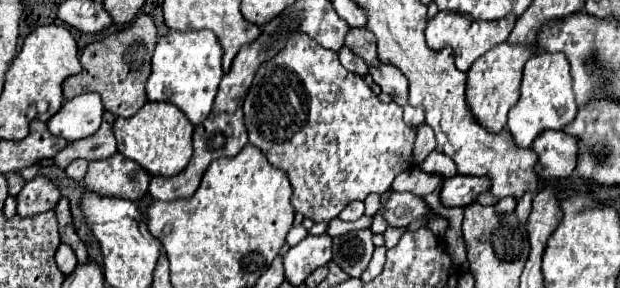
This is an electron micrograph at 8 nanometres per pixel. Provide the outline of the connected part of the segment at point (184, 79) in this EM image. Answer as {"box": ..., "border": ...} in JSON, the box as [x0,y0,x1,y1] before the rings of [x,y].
{"box":[147,30,221,124],"border":[[[171,30],[167,36],[159,38],[155,46],[155,54],[151,60],[151,76],[147,80],[147,98],[157,102],[171,102],[175,104],[191,124],[201,124],[213,104],[217,94],[217,86],[221,82],[221,44],[211,30],[199,32],[175,32]]]}

